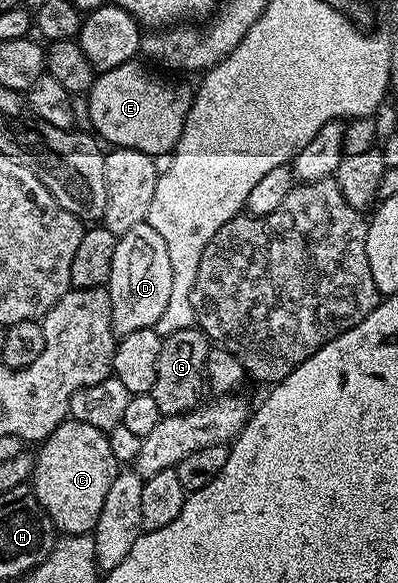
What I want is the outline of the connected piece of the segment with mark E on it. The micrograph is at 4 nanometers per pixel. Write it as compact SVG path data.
M139 63L122 64L96 75L90 92L85 96L91 115L89 124L96 128L98 139L108 140L108 145L141 150L156 158L166 157L174 153L181 138L189 104L186 99L183 101L183 92L177 85L154 76Z

